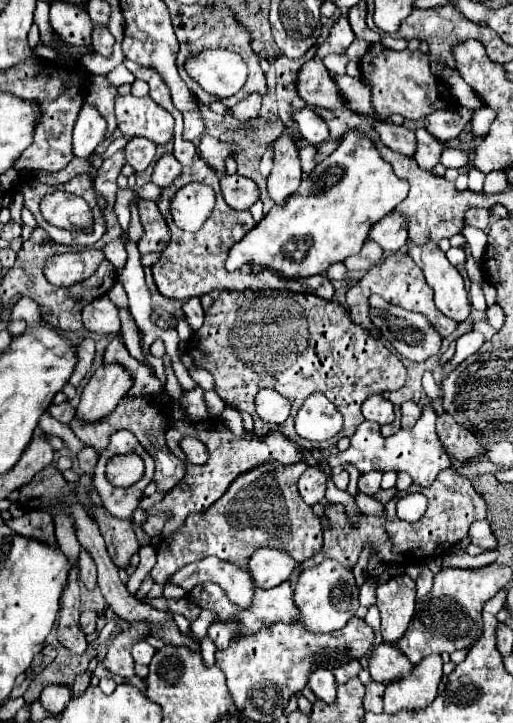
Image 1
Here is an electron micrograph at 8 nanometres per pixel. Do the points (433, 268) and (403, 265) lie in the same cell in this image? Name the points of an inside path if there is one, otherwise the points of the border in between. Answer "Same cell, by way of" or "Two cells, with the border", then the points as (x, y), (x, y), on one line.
Two cells, with the border (408, 254), (412, 257), (414, 263), (422, 269), (427, 284), (432, 288), (434, 303), (438, 311), (443, 313), (443, 316), (449, 317), (459, 324)

